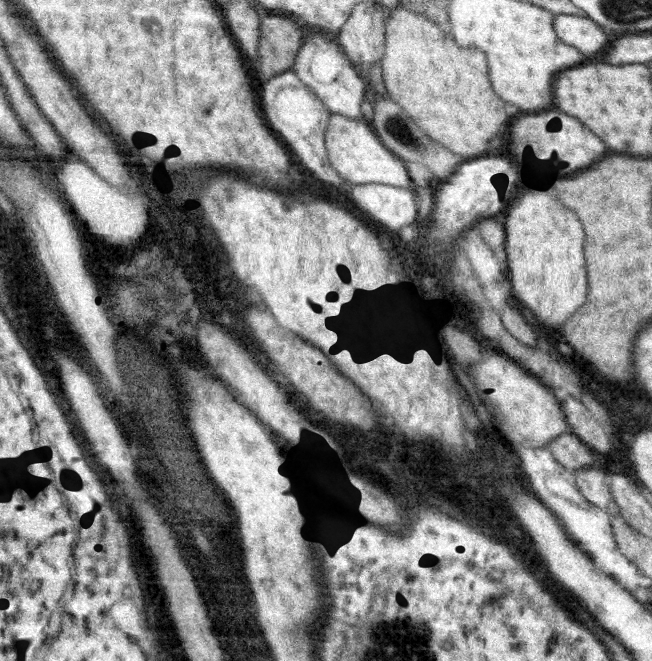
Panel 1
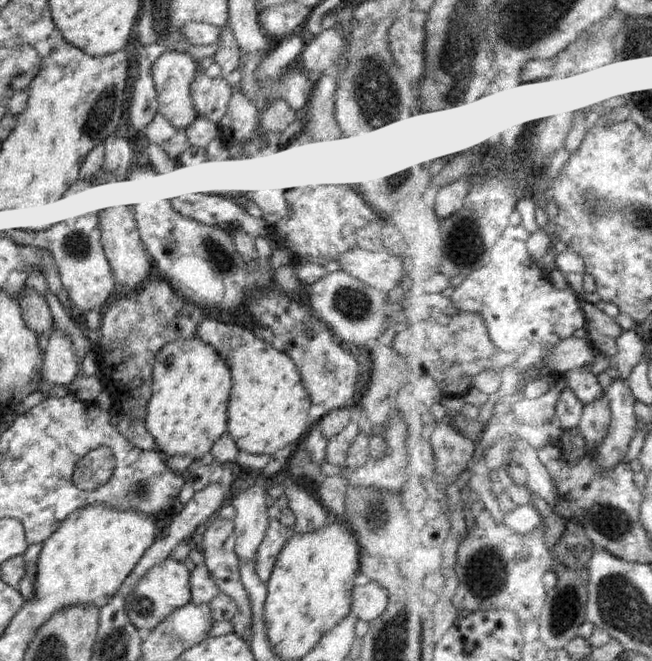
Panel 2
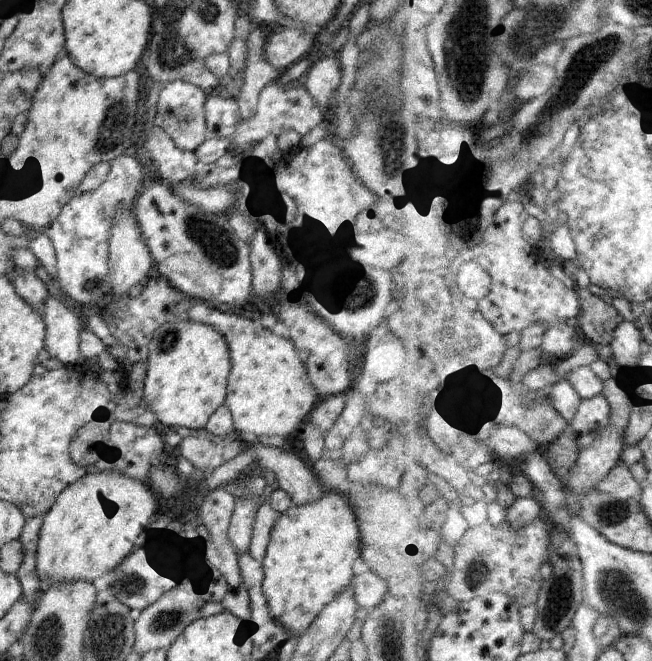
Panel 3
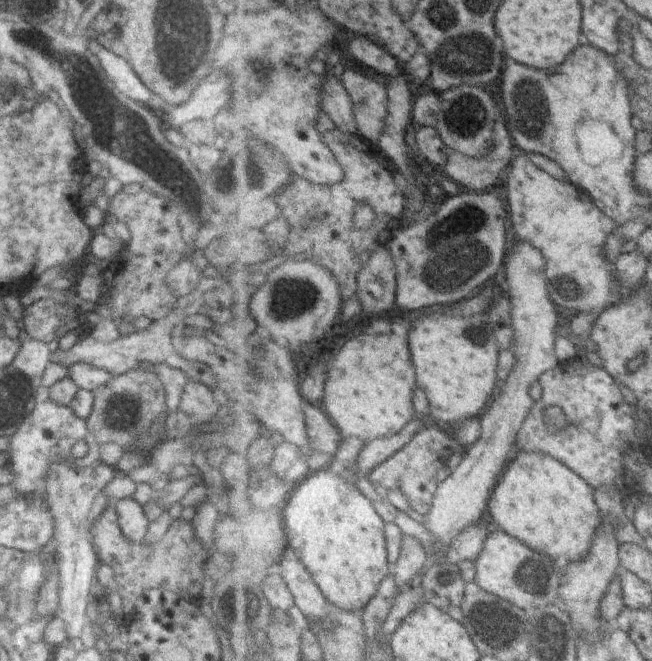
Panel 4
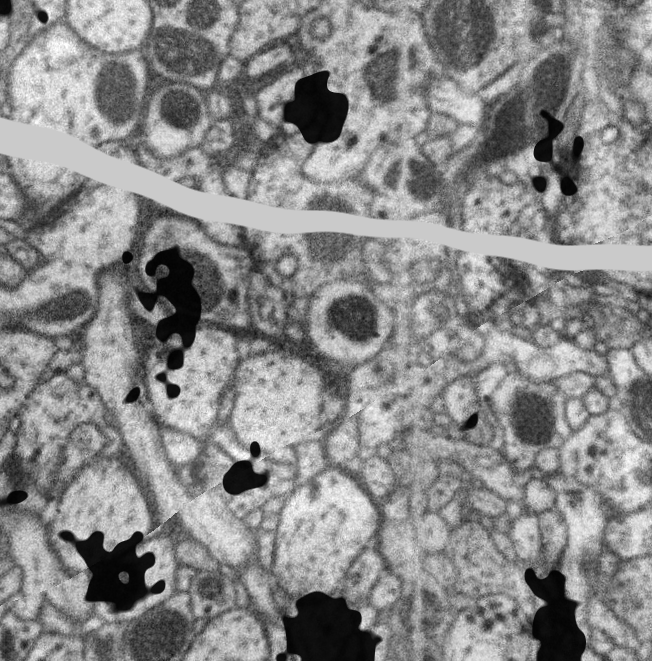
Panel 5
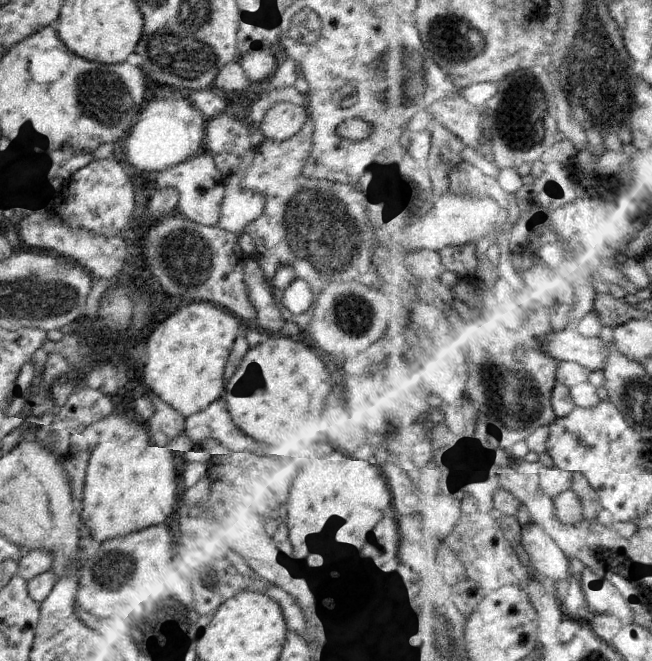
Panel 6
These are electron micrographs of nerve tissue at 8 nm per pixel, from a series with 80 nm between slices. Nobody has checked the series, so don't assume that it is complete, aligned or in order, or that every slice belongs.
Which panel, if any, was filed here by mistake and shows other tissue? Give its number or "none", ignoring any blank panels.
1

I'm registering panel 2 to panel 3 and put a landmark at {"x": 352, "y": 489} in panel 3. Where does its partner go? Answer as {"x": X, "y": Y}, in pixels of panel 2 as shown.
{"x": 356, "y": 504}

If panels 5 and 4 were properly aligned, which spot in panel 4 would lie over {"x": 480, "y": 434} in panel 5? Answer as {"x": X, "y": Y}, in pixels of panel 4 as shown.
{"x": 177, "y": 426}

